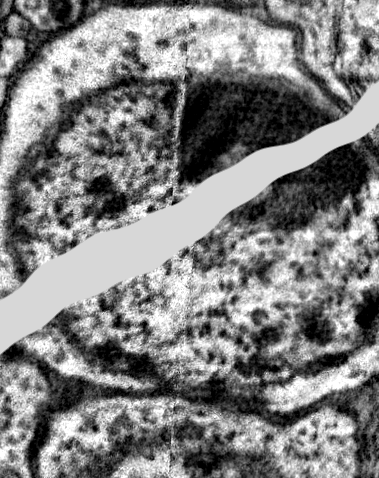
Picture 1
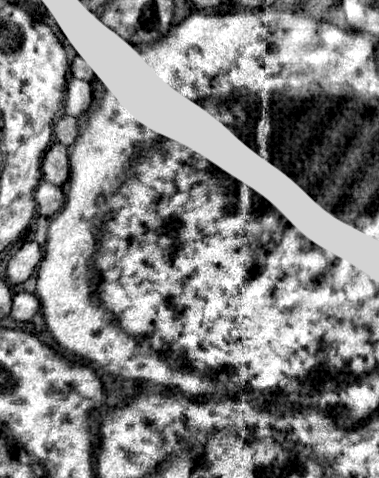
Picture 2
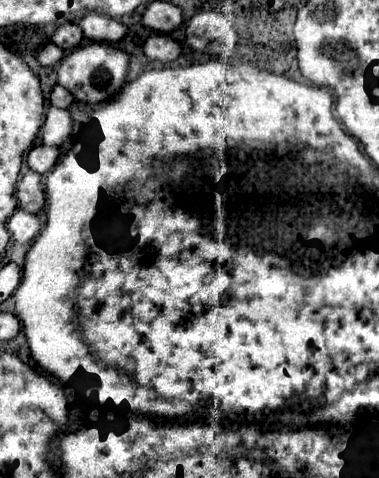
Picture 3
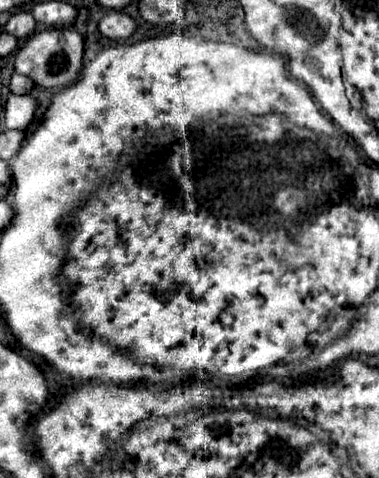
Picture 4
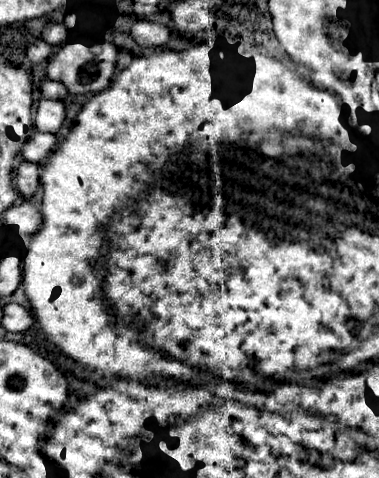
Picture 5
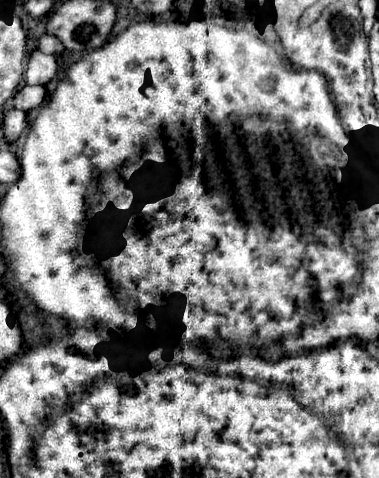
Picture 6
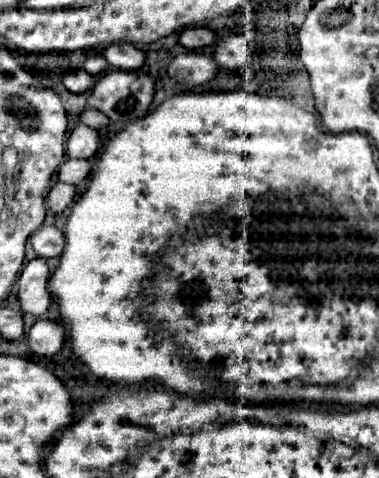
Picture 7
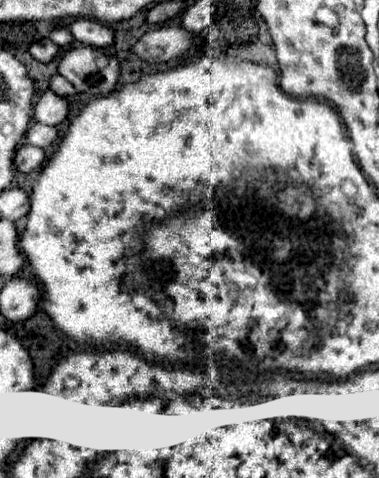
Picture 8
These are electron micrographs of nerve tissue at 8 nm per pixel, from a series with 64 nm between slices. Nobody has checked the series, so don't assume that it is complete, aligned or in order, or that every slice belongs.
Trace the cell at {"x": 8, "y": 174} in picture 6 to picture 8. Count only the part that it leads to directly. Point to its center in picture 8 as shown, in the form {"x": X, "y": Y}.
{"x": 14, "y": 204}

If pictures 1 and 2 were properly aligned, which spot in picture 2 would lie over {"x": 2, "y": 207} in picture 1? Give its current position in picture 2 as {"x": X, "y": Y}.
{"x": 73, "y": 252}

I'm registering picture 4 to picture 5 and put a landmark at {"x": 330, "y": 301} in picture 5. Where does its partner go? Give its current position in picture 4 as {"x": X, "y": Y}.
{"x": 303, "y": 292}

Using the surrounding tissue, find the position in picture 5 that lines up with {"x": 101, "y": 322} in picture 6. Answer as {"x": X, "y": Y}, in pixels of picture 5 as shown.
{"x": 139, "y": 361}

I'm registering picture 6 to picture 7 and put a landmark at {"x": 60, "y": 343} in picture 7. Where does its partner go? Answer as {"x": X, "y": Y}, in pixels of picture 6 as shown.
{"x": 8, "y": 268}

